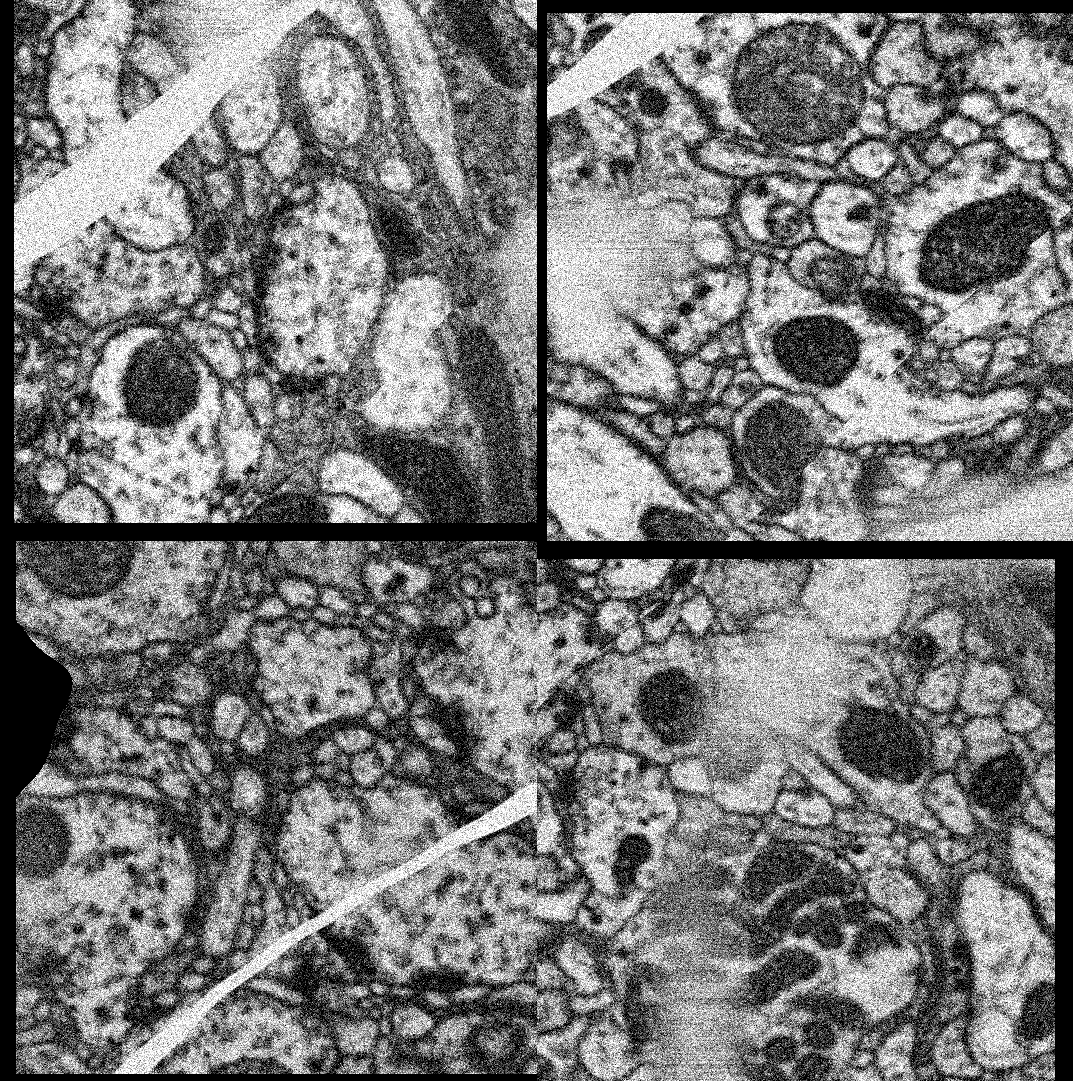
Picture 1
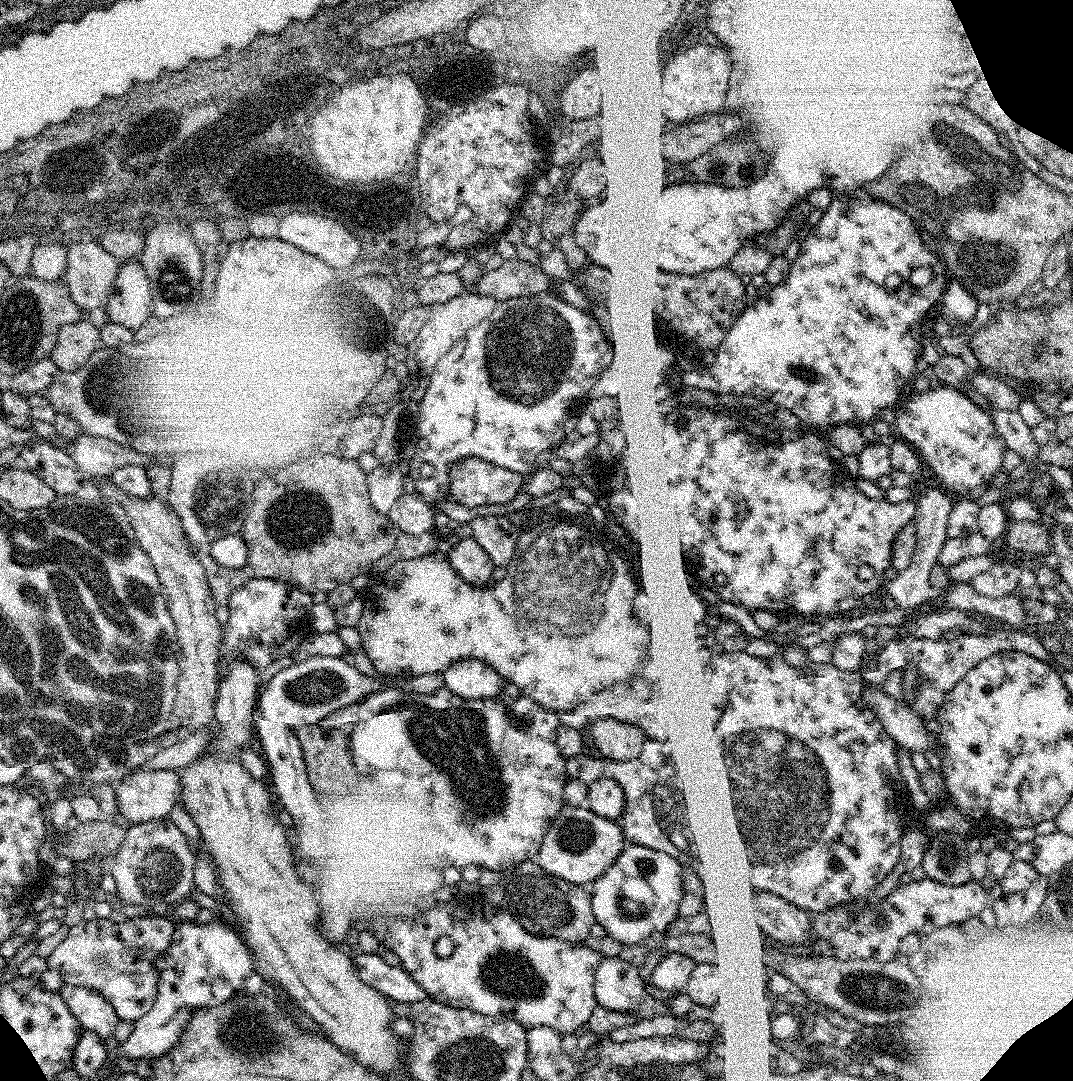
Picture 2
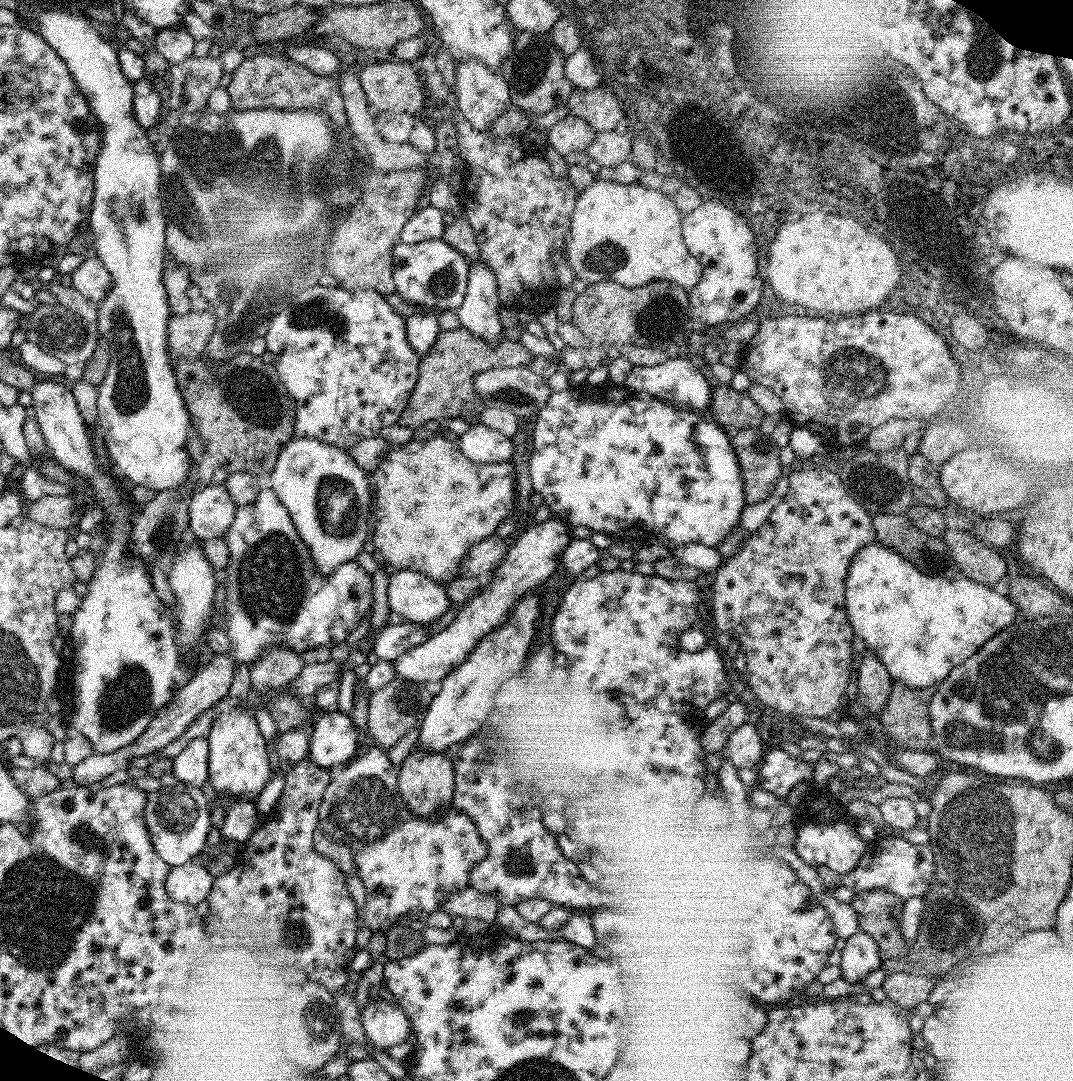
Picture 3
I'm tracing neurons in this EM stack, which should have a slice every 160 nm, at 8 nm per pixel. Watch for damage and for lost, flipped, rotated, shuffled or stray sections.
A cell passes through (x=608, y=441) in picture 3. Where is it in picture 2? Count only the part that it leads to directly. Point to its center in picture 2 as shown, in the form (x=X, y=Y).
(x=504, y=393)

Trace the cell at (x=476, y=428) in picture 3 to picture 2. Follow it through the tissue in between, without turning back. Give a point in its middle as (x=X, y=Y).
(x=412, y=516)

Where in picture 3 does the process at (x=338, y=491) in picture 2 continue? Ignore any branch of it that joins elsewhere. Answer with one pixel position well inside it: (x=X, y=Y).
(x=443, y=390)

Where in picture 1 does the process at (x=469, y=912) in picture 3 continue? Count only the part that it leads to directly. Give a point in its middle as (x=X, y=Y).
(x=224, y=908)

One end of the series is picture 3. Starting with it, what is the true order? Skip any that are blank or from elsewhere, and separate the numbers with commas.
3, 1, 2

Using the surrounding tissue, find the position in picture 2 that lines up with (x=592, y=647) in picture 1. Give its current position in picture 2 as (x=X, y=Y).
(x=400, y=567)

